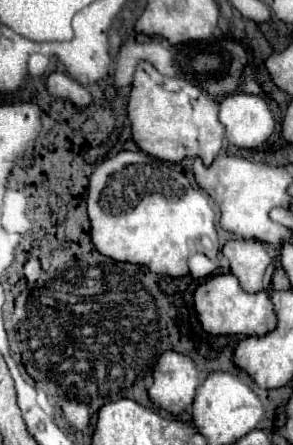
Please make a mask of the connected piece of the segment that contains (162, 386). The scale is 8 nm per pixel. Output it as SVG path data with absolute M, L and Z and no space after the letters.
M174 351L164 353L156 363L152 377L154 383L148 389L148 395L154 407L178 415L192 405L200 375L190 357Z

